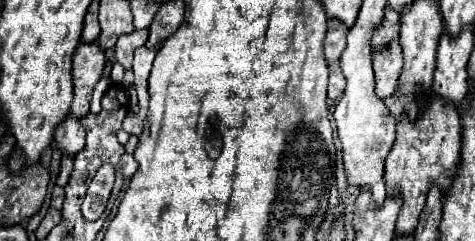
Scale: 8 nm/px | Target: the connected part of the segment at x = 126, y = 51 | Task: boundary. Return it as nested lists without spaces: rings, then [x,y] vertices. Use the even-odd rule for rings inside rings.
[[[141,29],[141,31],[133,31],[133,33],[127,33],[127,35],[121,35],[117,45],[115,45],[115,59],[125,67],[125,69],[131,69],[131,63],[133,63],[133,51],[141,45],[145,45],[149,37],[149,31],[147,29]]]

